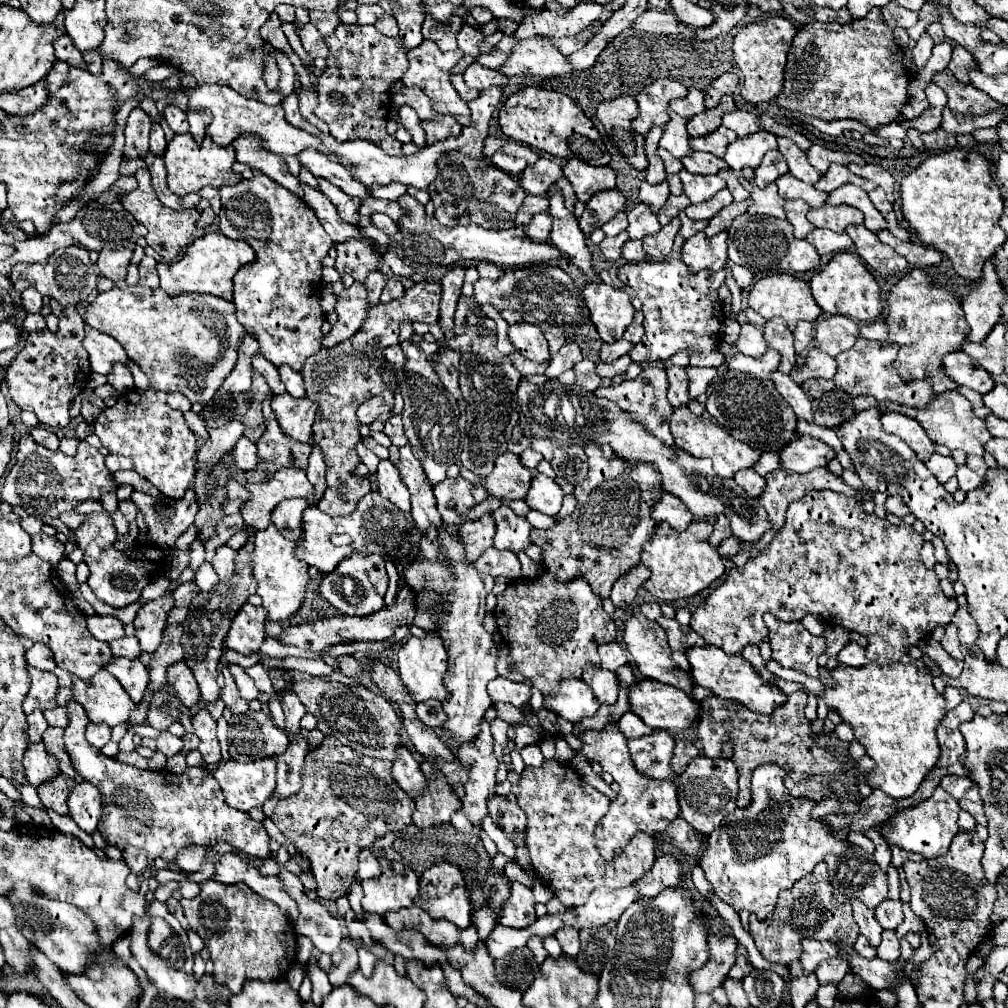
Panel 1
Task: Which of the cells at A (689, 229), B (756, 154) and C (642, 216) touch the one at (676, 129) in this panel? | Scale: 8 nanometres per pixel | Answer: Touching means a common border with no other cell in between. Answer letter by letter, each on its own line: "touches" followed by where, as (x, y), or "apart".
A: apart
B: apart
C: apart

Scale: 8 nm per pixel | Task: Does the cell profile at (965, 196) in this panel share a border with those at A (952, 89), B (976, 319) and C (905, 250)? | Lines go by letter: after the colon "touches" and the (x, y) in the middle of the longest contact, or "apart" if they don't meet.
A: apart
B: touches (982, 270)
C: touches (932, 247)

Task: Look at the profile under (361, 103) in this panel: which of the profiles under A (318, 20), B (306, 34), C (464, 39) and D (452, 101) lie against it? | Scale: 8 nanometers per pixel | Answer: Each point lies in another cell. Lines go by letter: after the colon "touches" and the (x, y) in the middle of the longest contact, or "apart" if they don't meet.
A: touches (333, 30)
B: touches (327, 47)
C: apart
D: touches (407, 66)

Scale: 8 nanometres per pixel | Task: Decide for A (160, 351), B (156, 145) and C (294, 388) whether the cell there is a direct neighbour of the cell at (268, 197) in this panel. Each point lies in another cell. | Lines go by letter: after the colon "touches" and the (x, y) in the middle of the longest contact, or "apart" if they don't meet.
A: touches (236, 317)
B: apart
C: touches (289, 367)

